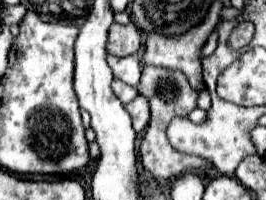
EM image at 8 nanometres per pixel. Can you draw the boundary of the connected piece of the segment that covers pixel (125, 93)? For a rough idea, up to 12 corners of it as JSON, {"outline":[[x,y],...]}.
{"outline":[[113,80],[111,88],[123,104],[137,98],[137,88]]}

